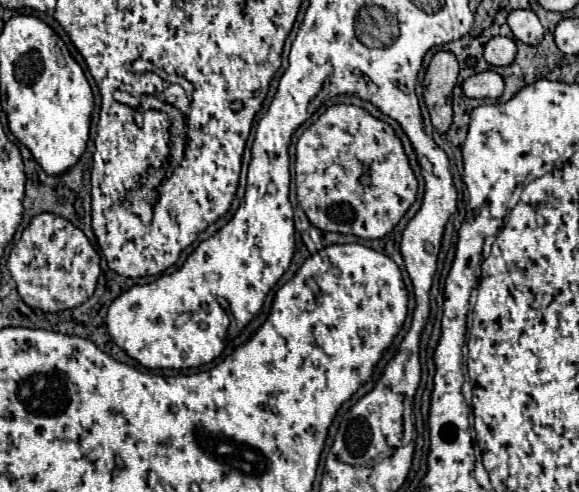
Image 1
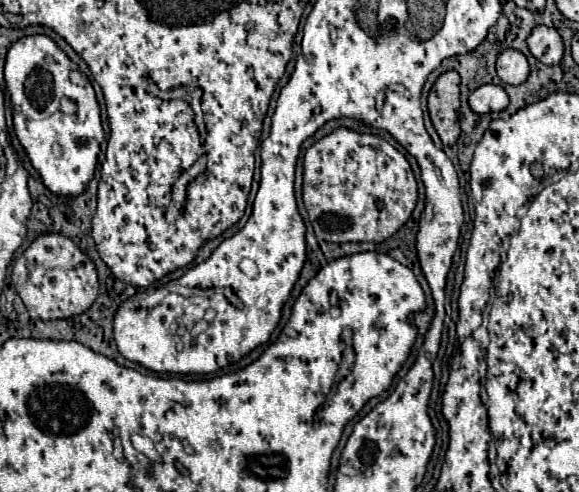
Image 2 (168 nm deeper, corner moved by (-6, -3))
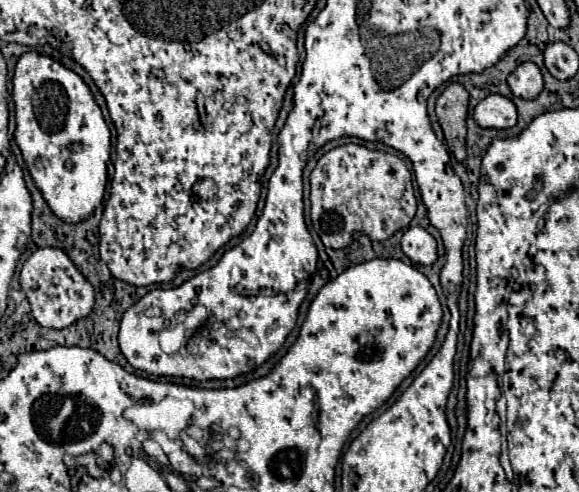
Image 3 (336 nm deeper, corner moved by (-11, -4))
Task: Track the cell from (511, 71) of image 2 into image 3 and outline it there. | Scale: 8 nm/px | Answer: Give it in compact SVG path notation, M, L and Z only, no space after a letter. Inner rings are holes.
M532 61L520 63L508 75L508 85L510 85L510 91L516 97L524 97L524 99L534 99L542 91L542 87L544 87L542 73L540 73L540 69Z

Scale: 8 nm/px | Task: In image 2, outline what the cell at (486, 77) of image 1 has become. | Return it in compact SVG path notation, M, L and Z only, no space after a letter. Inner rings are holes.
M485 84L471 92L469 106L475 114L489 114L489 112L501 112L509 106L509 96L501 86Z

